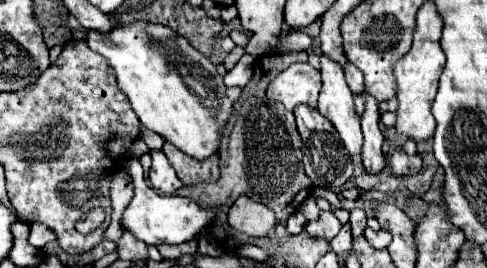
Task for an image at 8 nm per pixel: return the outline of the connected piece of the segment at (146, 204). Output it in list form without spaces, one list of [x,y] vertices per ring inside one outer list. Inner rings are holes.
[[[131,159],[127,163],[127,173],[133,179],[135,195],[123,213],[121,227],[131,229],[135,237],[139,237],[143,243],[147,245],[185,243],[189,239],[195,239],[215,219],[215,213],[217,213],[215,207],[201,207],[197,201],[181,195],[159,195],[155,189],[147,187],[139,159]]]

